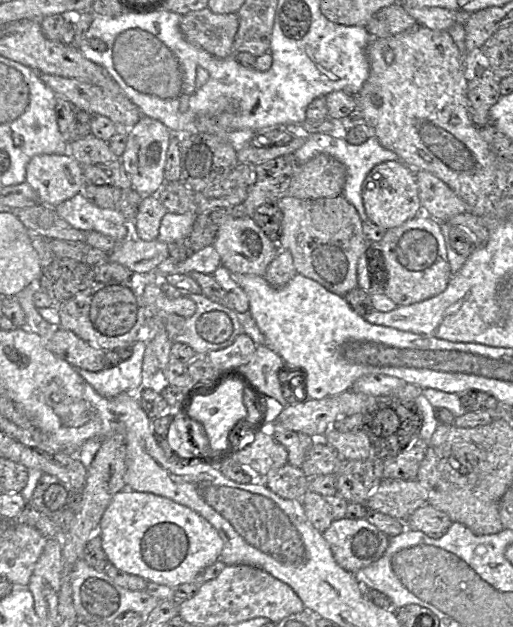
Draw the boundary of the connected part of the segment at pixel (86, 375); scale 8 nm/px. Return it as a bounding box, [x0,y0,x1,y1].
[76,339,146,397]

